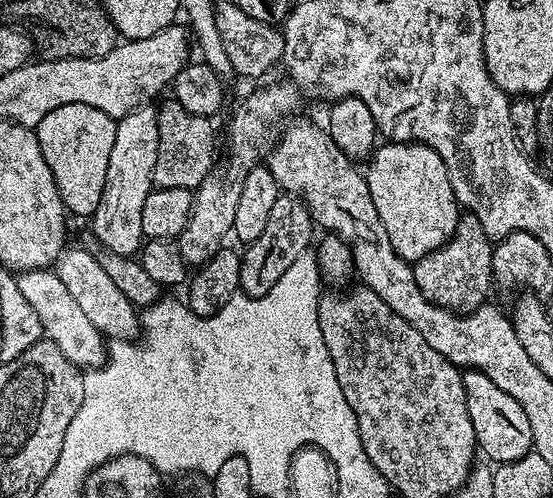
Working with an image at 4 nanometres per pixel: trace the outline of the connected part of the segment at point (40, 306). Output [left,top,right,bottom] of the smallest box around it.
[16,269,107,370]

